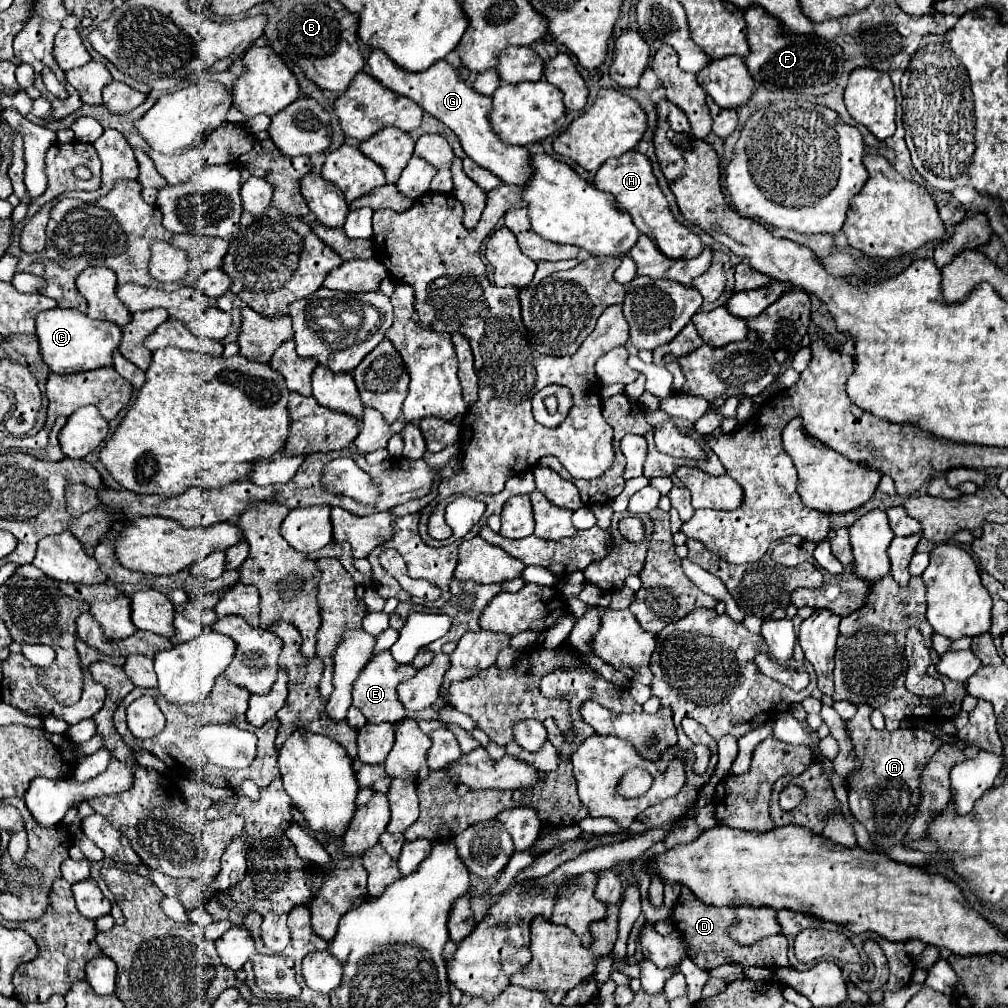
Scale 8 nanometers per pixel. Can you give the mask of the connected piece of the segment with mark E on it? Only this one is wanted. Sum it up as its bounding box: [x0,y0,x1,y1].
[353,652,417,724]

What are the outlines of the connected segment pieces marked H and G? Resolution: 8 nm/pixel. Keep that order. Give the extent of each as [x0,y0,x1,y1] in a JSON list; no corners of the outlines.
[[593,150,703,258],[369,50,533,186]]

